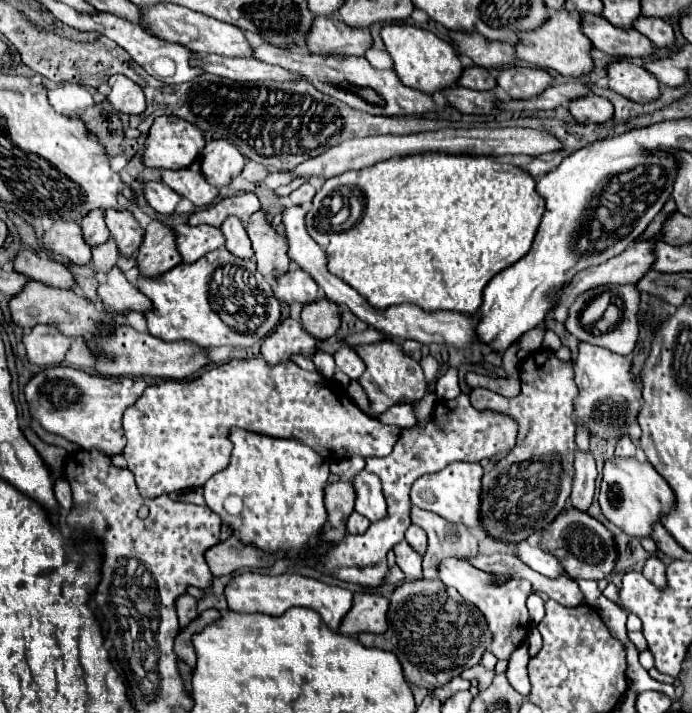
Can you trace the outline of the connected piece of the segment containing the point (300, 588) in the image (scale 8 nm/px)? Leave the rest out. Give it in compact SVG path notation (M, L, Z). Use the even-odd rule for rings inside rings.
M259 573L237 575L225 587L225 597L227 597L229 609L237 611L237 613L265 613L265 615L279 617L289 607L309 607L323 617L325 625L331 631L339 629L343 617L349 613L349 609L353 605L353 593L349 589L339 587L339 585L327 585L323 581L309 579L309 577L295 575L295 573L283 573L283 575L275 575L275 577L259 575Z

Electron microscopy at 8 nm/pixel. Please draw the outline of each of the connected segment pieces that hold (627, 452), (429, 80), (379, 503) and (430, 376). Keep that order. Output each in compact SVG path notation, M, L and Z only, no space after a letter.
M623 435L623 437L617 441L615 455L621 455L621 457L635 457L635 445L633 445L633 441L631 441L627 435Z
M389 23L381 29L381 39L393 59L393 69L397 77L403 81L403 85L413 87L417 91L425 91L429 95L449 85L457 85L457 77L461 75L463 65L455 49L447 41L439 39L435 33L407 23L401 23L401 25Z
M361 471L355 475L355 479L351 481L355 487L355 511L361 513L363 517L367 517L369 521L377 521L381 517L385 517L387 513L387 505L381 493L381 481L377 475Z
M429 354L426 358L420 361L420 365L427 379L427 384L428 384L427 386L429 387L431 384L431 381L434 379L439 369L439 364L434 359L434 357L431 354Z

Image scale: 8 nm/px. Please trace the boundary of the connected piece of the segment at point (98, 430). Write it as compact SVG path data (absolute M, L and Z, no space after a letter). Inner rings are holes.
M49 367L49 377L37 373L25 387L25 399L31 411L31 417L37 419L49 433L61 435L81 449L101 449L107 455L119 455L125 447L123 433L123 413L137 401L133 393L133 379L113 379L95 375L89 371L79 371L71 367Z

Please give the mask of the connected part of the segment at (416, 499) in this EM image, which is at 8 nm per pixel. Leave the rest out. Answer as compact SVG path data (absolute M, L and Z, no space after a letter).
M453 463L443 471L419 477L411 489L411 503L441 515L451 523L463 523L469 529L481 529L479 519L479 495L481 495L481 477L483 467L479 463Z

